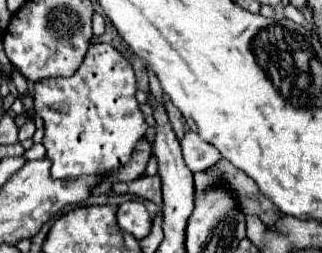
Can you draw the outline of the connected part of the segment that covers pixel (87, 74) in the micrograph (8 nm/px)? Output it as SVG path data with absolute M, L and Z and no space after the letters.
M101 40L89 44L73 76L35 82L35 112L45 122L43 146L47 150L47 160L51 160L51 178L105 178L125 166L149 128L135 94L137 80L133 66L119 50Z

